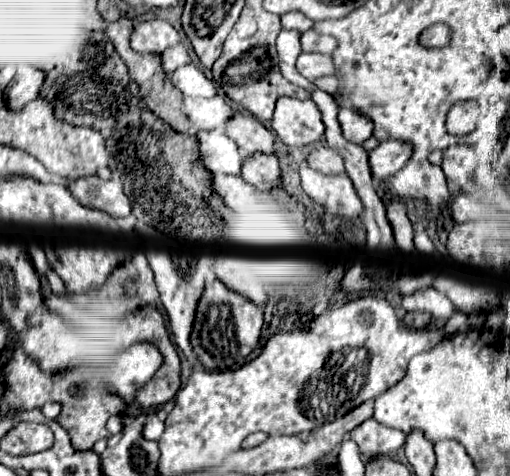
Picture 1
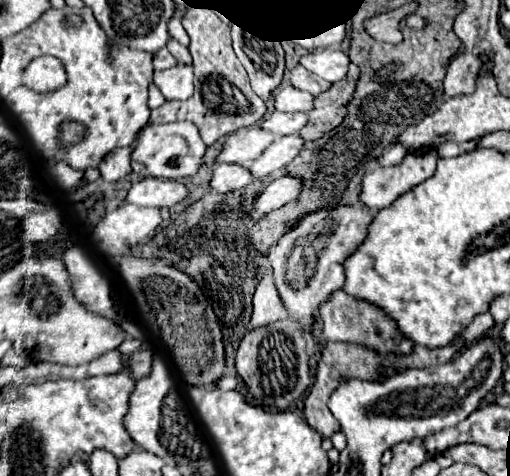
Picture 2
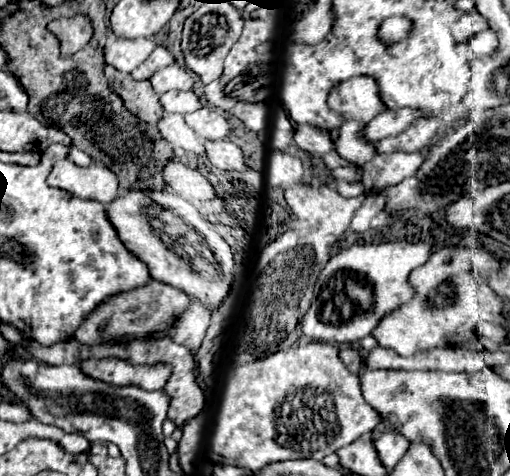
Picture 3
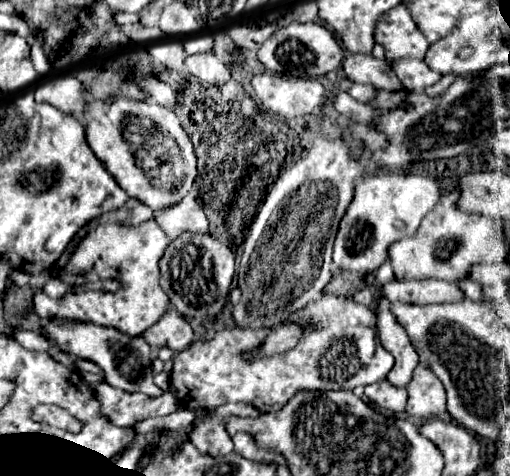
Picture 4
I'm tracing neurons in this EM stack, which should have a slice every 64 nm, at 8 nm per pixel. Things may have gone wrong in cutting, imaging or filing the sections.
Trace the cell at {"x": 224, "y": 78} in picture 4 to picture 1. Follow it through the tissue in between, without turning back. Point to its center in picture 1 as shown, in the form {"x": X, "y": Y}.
{"x": 265, "y": 173}

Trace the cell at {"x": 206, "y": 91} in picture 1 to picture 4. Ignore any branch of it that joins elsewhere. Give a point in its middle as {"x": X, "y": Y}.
{"x": 179, "y": 19}

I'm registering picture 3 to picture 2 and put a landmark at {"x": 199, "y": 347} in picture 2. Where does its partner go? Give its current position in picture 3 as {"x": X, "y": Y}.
{"x": 259, "y": 321}

